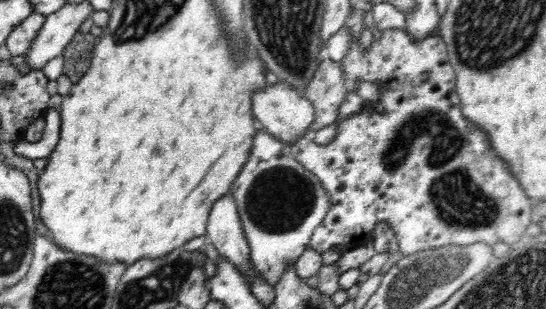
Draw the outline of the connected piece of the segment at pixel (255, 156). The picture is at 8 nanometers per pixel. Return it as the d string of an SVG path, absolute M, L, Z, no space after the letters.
M257 126L250 143L251 148L246 161L228 192L235 199L240 223L250 250L247 257L250 272L256 272L262 282L275 288L281 276L294 266L305 250L310 249L312 234L331 208L331 197L329 197L329 191L321 184L321 179L315 173L305 169L305 166L293 156L291 147L281 143L263 127Z

